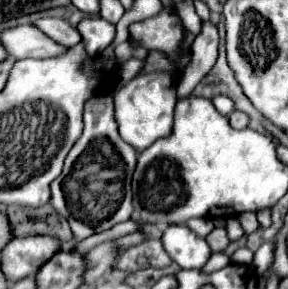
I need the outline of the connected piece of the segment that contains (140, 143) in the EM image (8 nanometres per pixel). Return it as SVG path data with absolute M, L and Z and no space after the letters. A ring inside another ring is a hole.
M138 74L134 80L122 86L114 98L114 118L118 124L120 138L134 146L138 152L146 150L152 142L170 134L174 106L176 78L168 74Z

